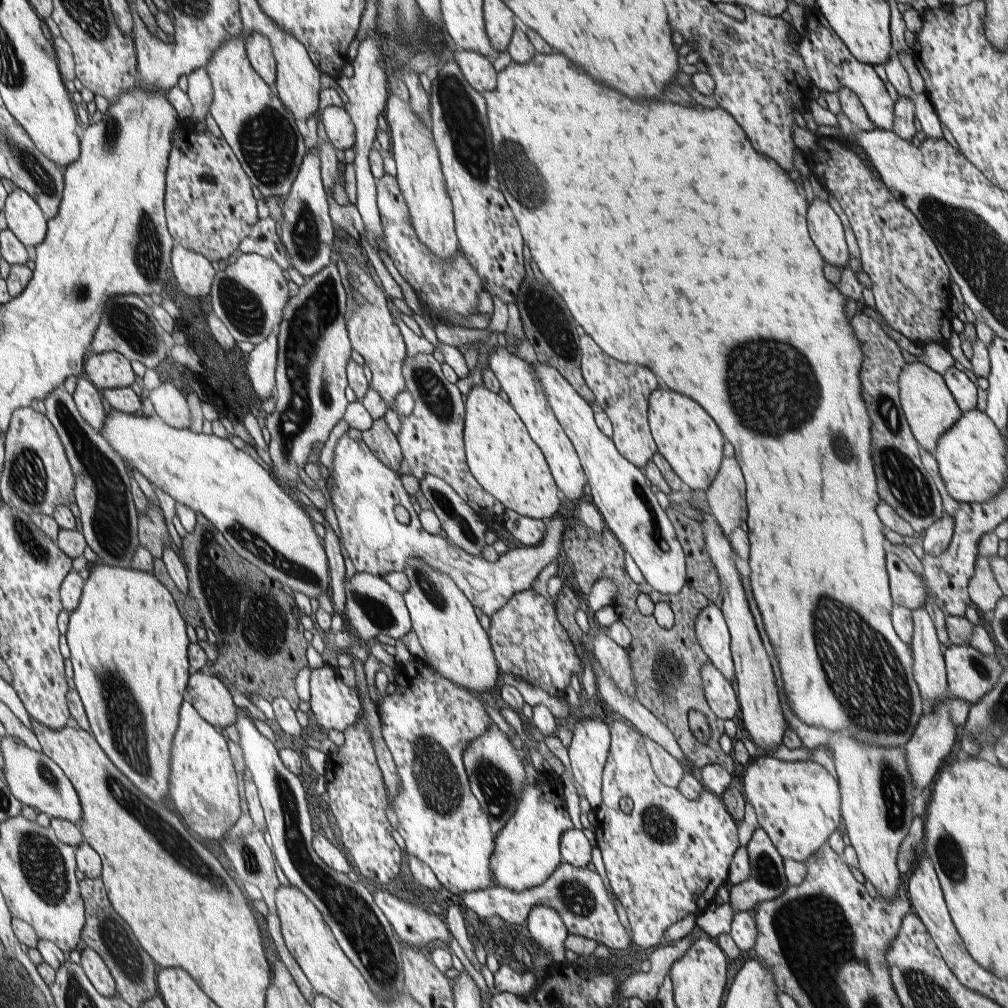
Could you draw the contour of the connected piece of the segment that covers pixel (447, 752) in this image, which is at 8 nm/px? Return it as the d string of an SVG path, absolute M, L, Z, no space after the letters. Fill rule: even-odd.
M412 660L406 666L397 666L391 671L391 677L396 692L380 697L378 712L386 746L392 753L401 778L401 791L394 799L393 810L400 822L398 832L407 844L407 852L427 864L441 886L454 894L461 896L468 891L488 888L494 883L489 860L496 846L496 836L488 815L471 791L463 752L469 742L477 739L490 726L490 718L480 699L474 698L474 693L455 685L422 661Z

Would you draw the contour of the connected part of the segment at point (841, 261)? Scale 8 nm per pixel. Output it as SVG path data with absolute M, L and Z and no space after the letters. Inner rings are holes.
M815 197L809 204L807 227L826 263L839 266L841 269L848 265L852 256L848 253L844 226L828 201Z

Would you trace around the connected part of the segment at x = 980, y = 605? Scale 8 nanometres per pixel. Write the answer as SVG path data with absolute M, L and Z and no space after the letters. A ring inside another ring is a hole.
M977 557L968 592L972 605L980 615L984 615L988 610L994 610L998 601L1004 596L992 572L988 557Z

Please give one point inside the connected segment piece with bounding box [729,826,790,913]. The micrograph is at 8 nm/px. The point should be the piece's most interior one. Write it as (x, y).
(768, 881)

